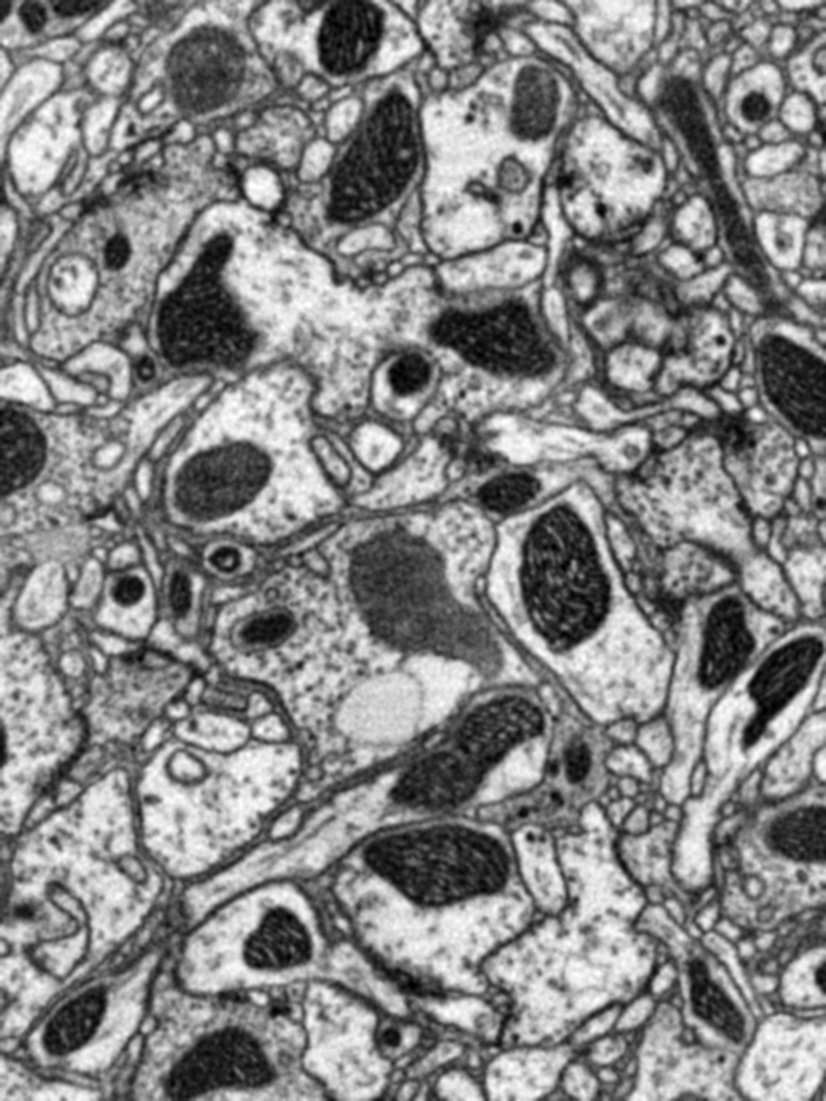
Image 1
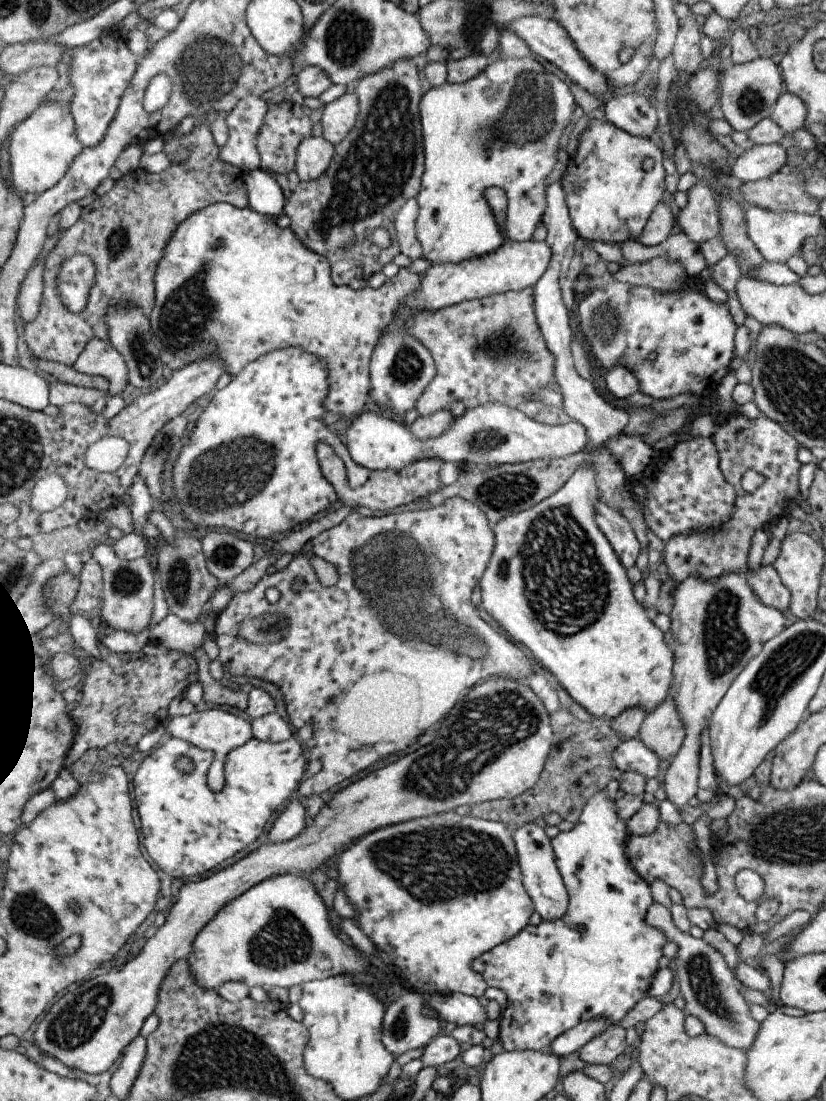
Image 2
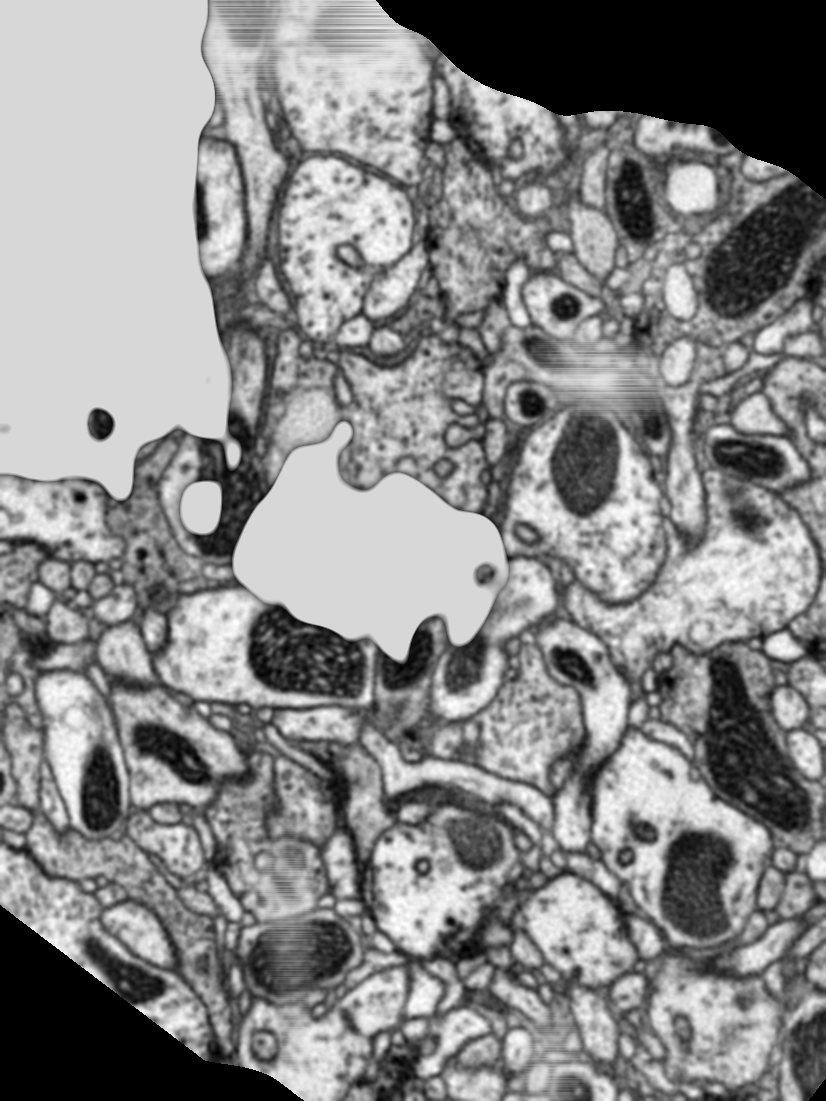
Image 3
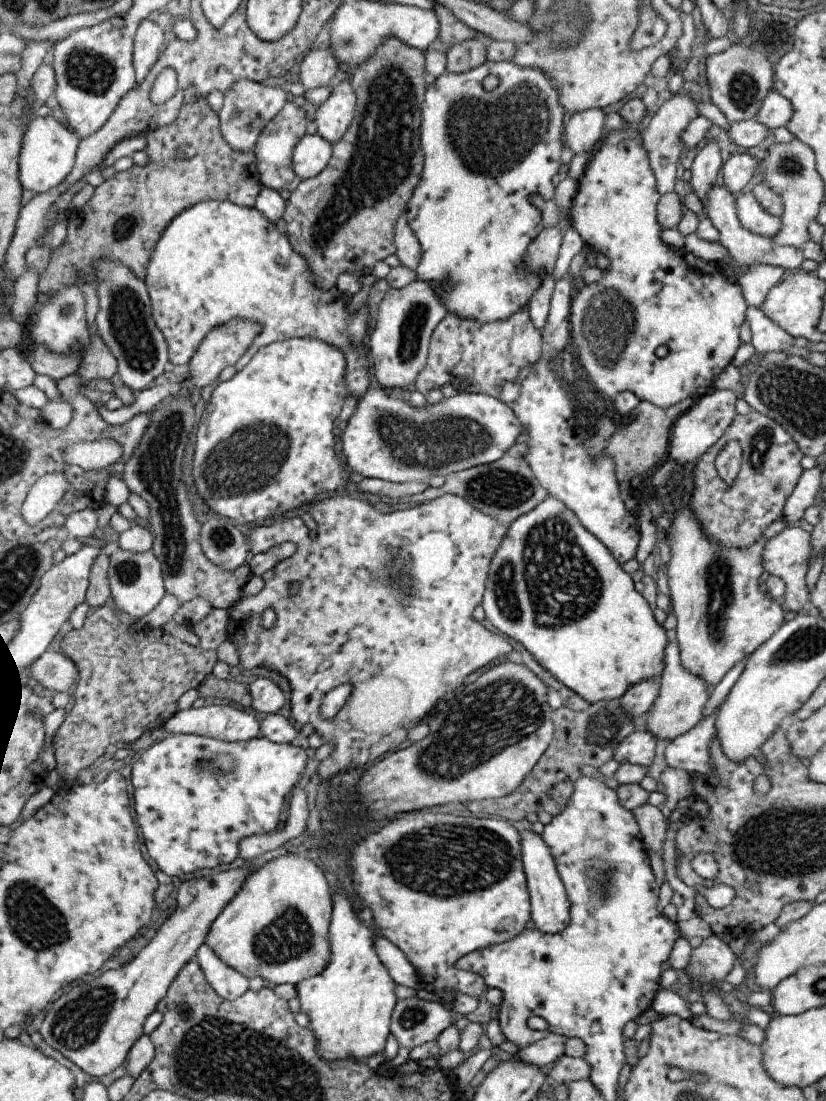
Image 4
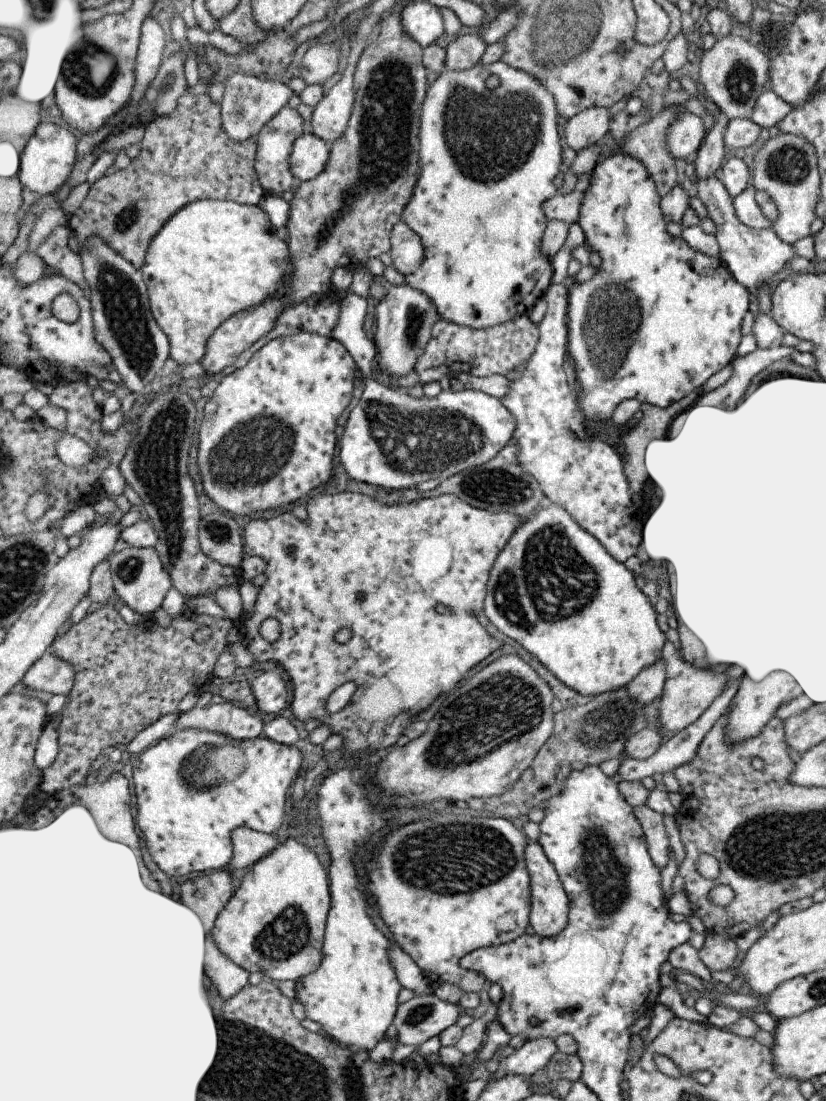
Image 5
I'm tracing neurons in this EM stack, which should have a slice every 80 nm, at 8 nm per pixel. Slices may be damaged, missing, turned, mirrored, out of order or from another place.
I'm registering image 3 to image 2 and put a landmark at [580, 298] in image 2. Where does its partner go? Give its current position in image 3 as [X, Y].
[513, 836]

